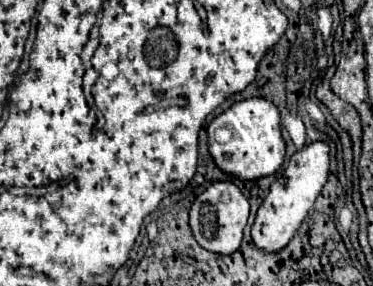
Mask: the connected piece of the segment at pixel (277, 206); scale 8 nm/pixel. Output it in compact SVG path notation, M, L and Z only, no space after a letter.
M315 141L311 145L305 145L301 151L297 151L291 157L289 167L271 185L269 195L265 197L263 205L257 211L255 223L251 227L253 243L265 251L283 249L291 241L303 219L309 215L317 195L327 183L327 177L329 177L329 145L325 141Z

